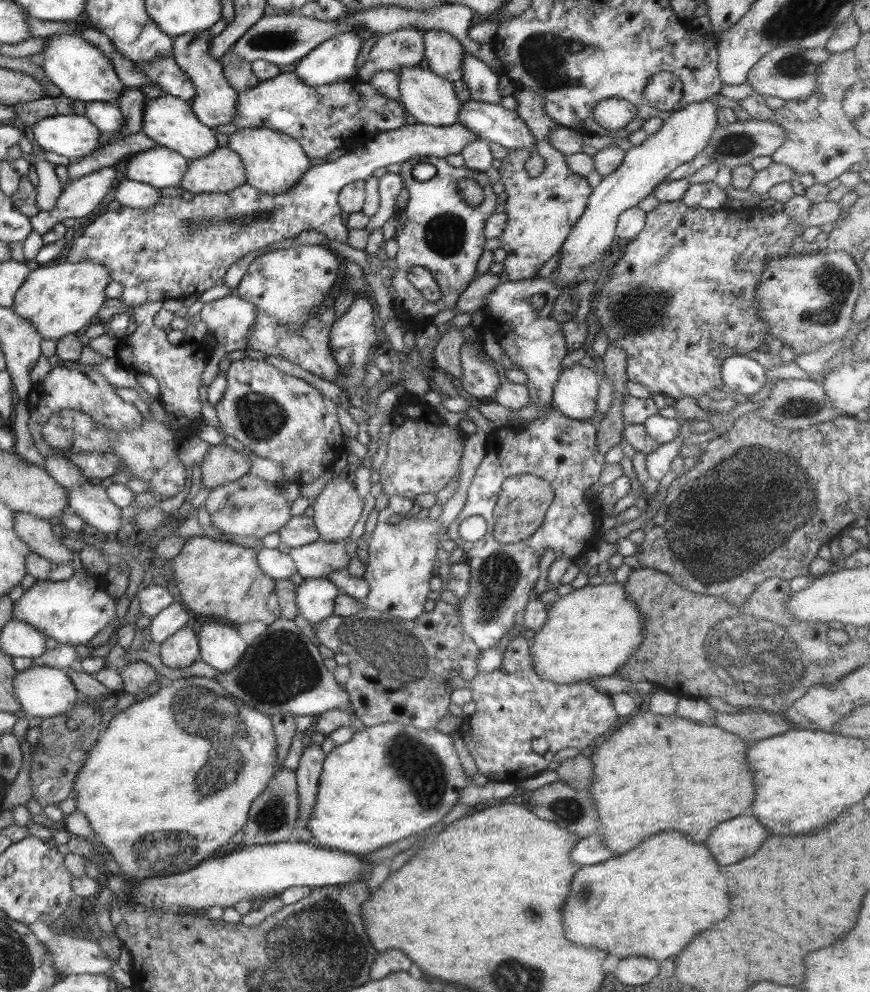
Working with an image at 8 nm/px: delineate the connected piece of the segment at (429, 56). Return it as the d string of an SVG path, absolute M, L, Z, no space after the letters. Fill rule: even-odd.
M440 30L422 31L423 58L428 69L453 82L460 80L462 45L451 34Z

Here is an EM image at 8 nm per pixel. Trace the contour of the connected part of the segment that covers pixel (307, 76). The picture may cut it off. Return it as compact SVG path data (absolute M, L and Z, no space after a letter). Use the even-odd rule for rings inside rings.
M354 30L318 44L296 62L293 70L305 86L325 86L356 75L355 58L362 46Z

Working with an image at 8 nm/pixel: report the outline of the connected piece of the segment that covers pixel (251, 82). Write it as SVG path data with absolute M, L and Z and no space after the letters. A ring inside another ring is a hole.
M231 47L225 51L219 61L222 65L225 80L233 91L245 92L245 90L250 90L259 82L258 78L253 76L250 63L240 59Z

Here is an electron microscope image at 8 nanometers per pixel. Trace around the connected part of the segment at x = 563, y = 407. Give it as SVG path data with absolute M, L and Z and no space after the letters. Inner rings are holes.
M575 363L559 374L553 385L551 406L573 420L590 419L595 413L595 400L600 376Z

